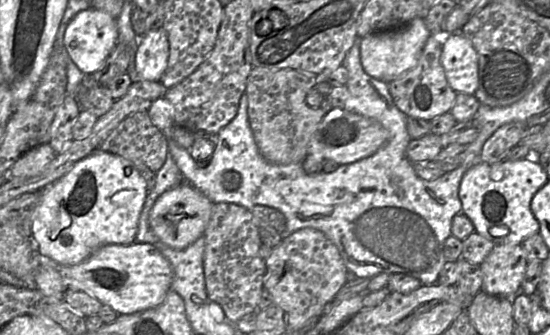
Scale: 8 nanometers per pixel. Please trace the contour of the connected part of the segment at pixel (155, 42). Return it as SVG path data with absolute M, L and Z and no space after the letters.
M163 27L143 35L134 57L139 80L161 81L167 68L169 53L169 41Z

